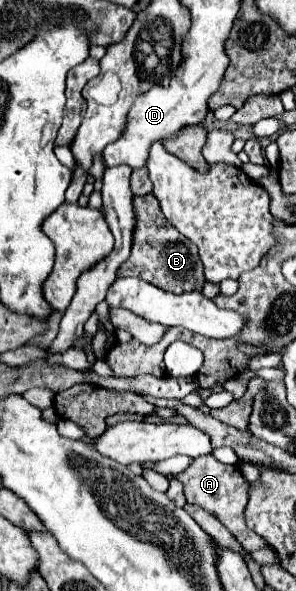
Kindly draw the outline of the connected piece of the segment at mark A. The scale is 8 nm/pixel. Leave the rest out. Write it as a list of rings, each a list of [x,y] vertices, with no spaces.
[[[203,455],[199,459],[193,461],[193,465],[189,469],[185,469],[183,473],[177,475],[177,479],[183,483],[185,487],[185,497],[187,503],[195,503],[199,507],[203,507],[207,513],[215,515],[233,535],[235,539],[243,545],[243,549],[247,549],[249,553],[267,547],[267,543],[253,531],[249,531],[243,523],[243,507],[249,499],[249,489],[251,483],[247,483],[239,471],[239,467],[235,465],[225,465],[219,463],[213,455]]]

